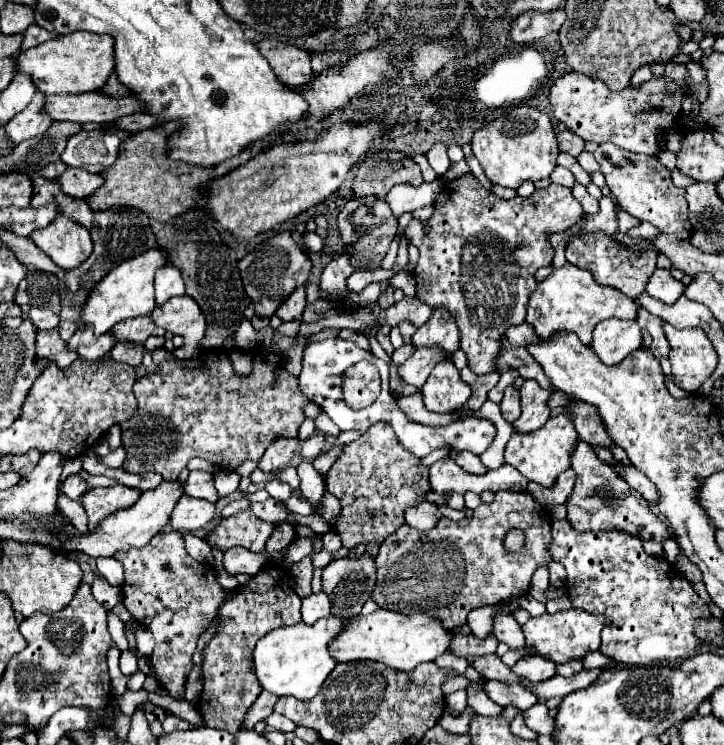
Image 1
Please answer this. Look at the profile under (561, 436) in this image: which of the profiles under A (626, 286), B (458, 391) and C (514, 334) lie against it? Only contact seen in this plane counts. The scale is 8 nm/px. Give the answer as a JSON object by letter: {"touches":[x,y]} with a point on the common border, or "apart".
{"A":"apart","B":"apart","C":"apart"}

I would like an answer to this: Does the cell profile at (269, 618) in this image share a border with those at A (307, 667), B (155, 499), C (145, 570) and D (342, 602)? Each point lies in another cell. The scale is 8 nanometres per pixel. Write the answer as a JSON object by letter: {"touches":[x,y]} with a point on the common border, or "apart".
{"A":{"touches":[255,645]},"B":"apart","C":{"touches":[220,603]},"D":"apart"}

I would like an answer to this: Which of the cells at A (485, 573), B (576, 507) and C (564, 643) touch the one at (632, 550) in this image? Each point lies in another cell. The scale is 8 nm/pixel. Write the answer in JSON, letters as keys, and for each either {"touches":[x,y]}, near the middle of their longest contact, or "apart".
{"A":{"touches":[550,541]},"B":{"touches":[603,530]},"C":{"touches":[599,616]}}

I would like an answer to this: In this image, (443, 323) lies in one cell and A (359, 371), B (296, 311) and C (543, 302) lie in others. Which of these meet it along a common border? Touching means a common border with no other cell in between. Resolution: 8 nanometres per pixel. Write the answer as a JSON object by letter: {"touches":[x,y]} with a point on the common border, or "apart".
{"A":"apart","B":"apart","C":"apart"}

